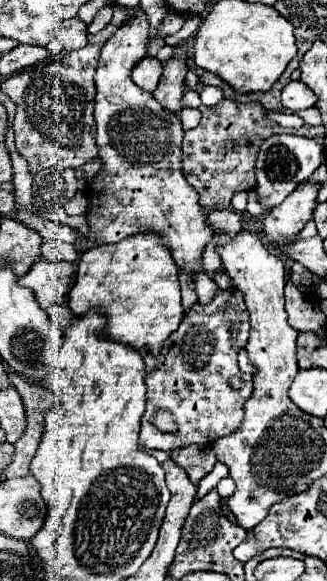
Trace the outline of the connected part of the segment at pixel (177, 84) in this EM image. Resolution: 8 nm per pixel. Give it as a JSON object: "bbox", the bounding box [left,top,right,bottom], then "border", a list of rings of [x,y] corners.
{"bbox":[152,49,188,115],"border":[[[176,49],[174,59],[170,63],[164,63],[164,75],[160,79],[158,89],[152,93],[154,99],[174,115],[180,115],[180,111],[184,109],[182,97],[186,91],[184,87],[186,71],[188,71],[186,53],[182,49]]]}

